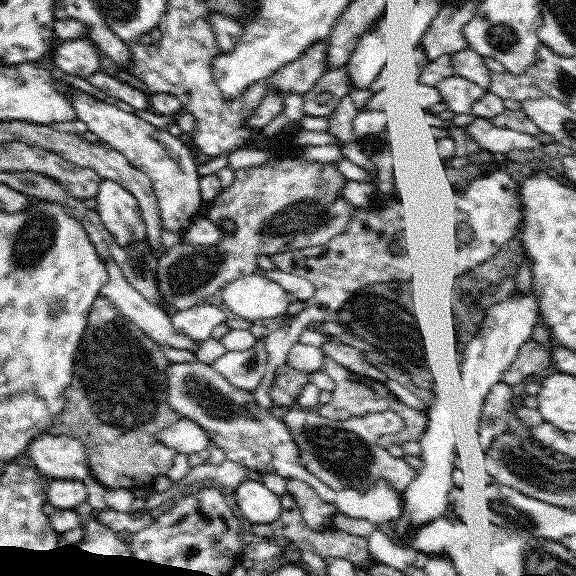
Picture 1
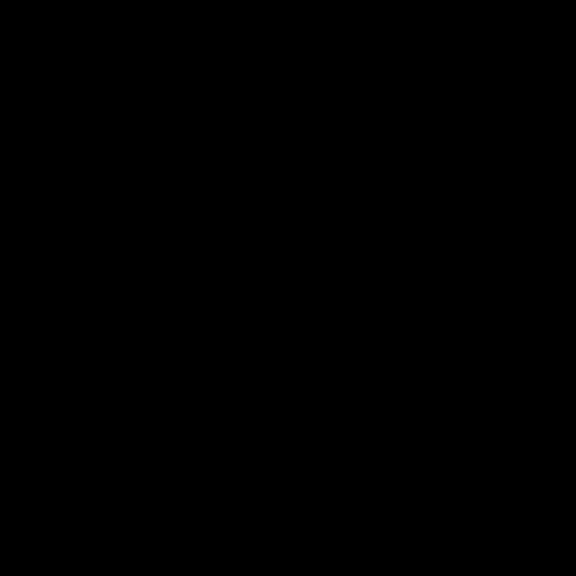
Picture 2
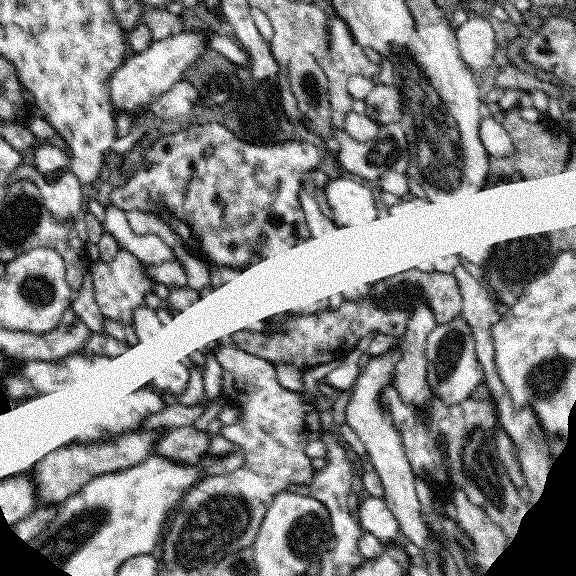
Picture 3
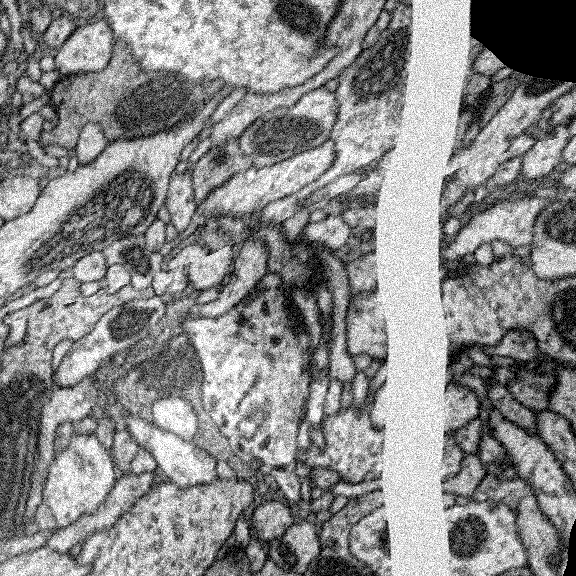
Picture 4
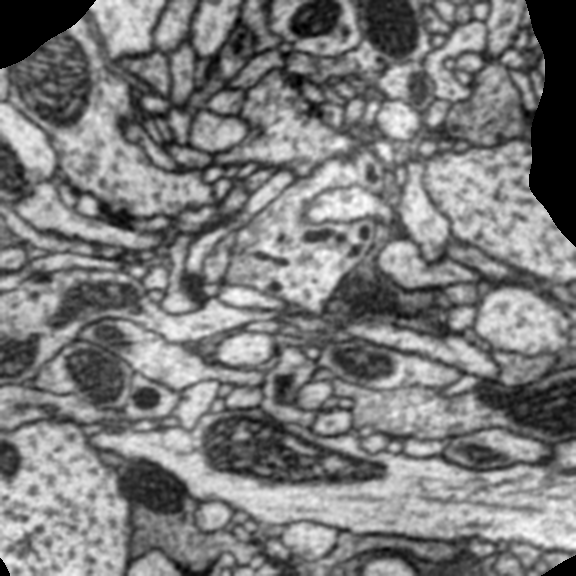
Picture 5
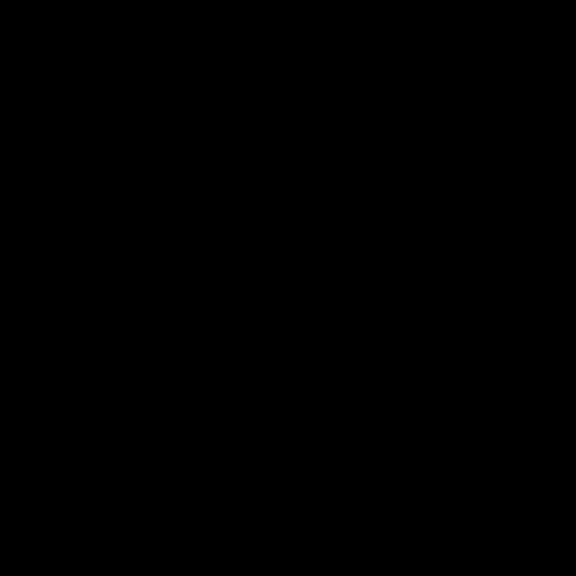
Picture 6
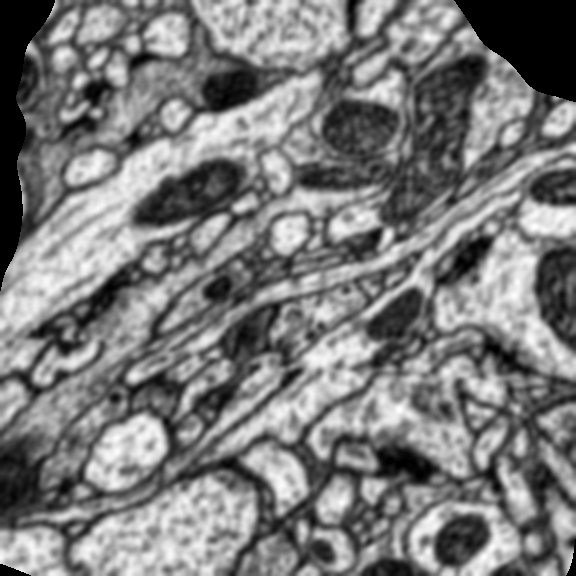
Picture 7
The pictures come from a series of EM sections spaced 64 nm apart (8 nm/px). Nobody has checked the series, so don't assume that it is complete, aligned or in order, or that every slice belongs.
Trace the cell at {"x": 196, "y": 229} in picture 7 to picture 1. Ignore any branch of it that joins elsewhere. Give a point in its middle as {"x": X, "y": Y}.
{"x": 306, "y": 358}

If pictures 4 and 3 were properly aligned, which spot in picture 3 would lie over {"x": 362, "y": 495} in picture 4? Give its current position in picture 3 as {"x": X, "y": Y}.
{"x": 87, "y": 272}

